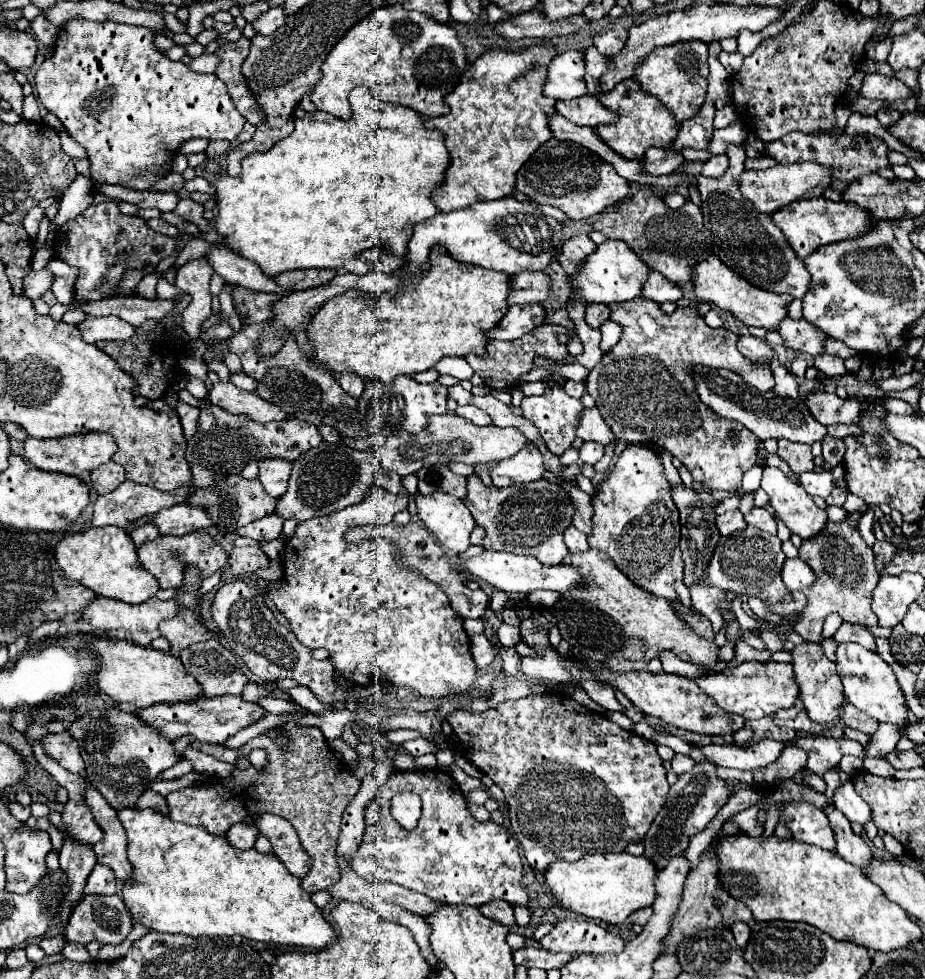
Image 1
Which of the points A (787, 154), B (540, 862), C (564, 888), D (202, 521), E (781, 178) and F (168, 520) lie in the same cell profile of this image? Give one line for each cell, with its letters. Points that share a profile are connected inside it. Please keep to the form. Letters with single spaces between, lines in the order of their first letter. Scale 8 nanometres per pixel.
A
B
C
D F
E

